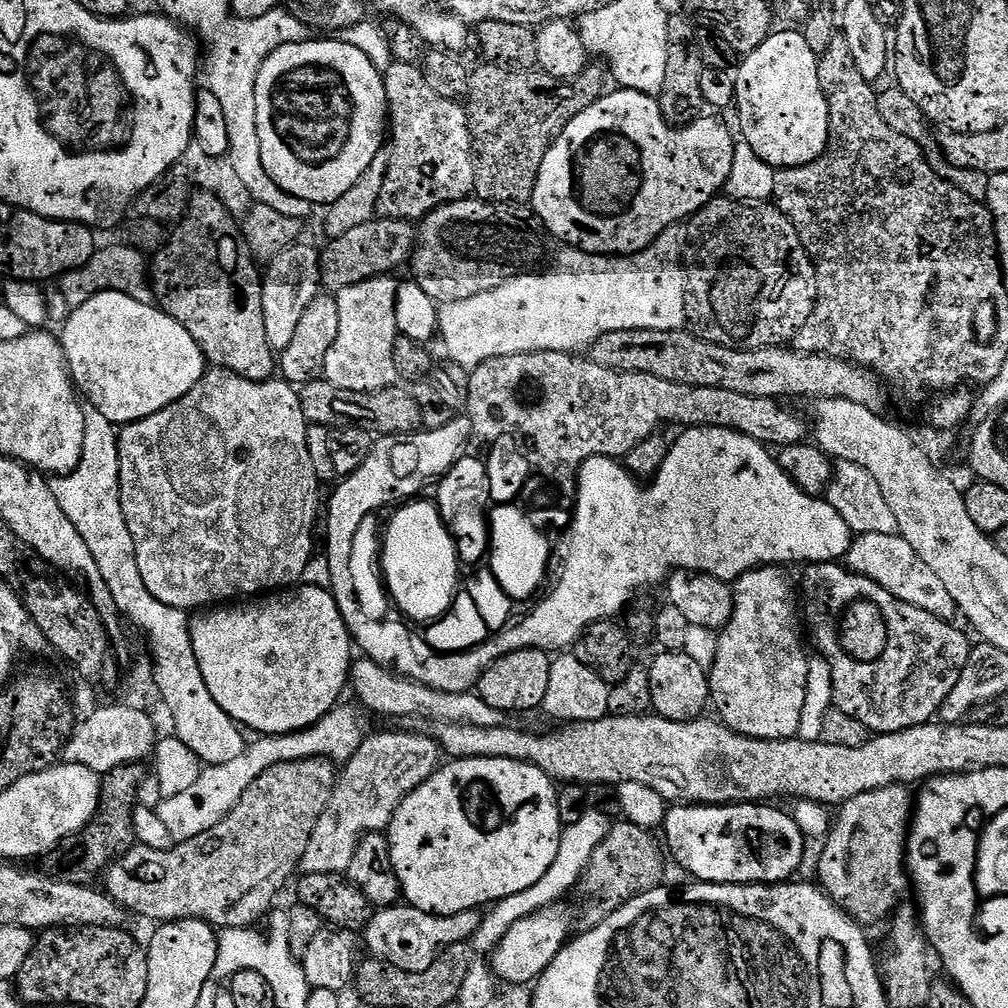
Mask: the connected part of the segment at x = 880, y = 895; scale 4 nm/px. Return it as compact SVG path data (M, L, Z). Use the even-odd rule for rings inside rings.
M891 784L878 790L870 790L858 794L858 798L850 798L839 805L840 817L834 823L823 841L824 849L820 852L820 861L816 864L816 876L819 887L841 910L847 912L857 924L880 924L889 919L900 907L904 887L909 887L910 877L906 871L906 853L908 850L908 834L914 815L914 796L905 785Z

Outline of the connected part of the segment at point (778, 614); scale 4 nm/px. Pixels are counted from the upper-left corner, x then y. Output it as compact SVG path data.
M764 565L753 568L747 574L735 581L733 589L732 617L728 619L728 625L719 633L717 658L710 669L710 700L717 708L719 719L734 729L738 734L758 738L759 740L790 740L798 733L798 722L802 718L802 702L806 702L806 678L808 677L809 653L804 653L804 640L800 637L800 624L802 616L798 601L798 592L794 590L794 582L789 572L781 565Z

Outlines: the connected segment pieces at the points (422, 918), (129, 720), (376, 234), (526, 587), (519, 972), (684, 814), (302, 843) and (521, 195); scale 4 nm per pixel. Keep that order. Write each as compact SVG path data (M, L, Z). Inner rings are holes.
M393 906L379 909L363 929L364 944L371 955L377 960L385 960L398 970L407 972L425 972L430 970L434 961L441 959L447 948L455 944L467 945L475 931L478 930L482 919L481 909L471 908L462 910L462 914L453 916L435 916L411 906Z
M125 702L100 708L81 719L72 729L68 743L64 745L63 759L69 764L86 766L101 774L113 772L123 764L144 762L153 755L157 744L154 724L146 713L131 709Z
M375 218L336 239L329 239L327 243L328 249L323 249L320 262L320 279L325 289L332 288L328 290L338 293L346 286L395 273L395 268L403 264L405 267L416 250L418 228L411 220Z
M515 503L499 504L488 512L493 542L490 542L488 561L490 572L514 602L528 599L540 586L548 568L550 542Z
M557 902L539 908L534 914L522 918L509 928L508 935L504 937L494 956L496 960L494 976L497 981L527 986L539 981L544 971L552 965L554 958L564 949L564 945L573 935L574 912L571 912L566 905L567 903Z
M749 802L747 804L721 804L721 805L719 804L685 804L683 806L669 807L668 816L664 820L663 825L662 825L662 833L664 832L664 836L665 836L665 837L663 836L663 839L666 841L667 851L670 853L670 856L671 856L670 851L672 851L673 858L676 859L678 863L684 864L685 870L688 871L690 875L692 875L692 878L695 878L697 881L700 881L706 884L778 884L781 882L791 881L793 877L795 877L792 875L794 875L795 872L799 870L800 863L802 863L804 860L804 843L806 843L806 837L804 835L804 832L800 829L798 825L796 825L795 820L792 819L791 815L789 815L787 811L779 812L778 809L772 808L772 807L776 807L776 806L769 806L767 803L764 803L764 802Z
M323 756L272 766L242 794L238 806L234 806L218 826L206 830L206 834L173 843L170 850L154 850L137 843L108 869L106 891L121 908L155 922L204 920L216 930L259 925L259 920L271 910L276 895L287 886L288 879L290 884L297 875L310 834L314 834L314 826L318 826L318 818L322 818L334 794L337 779L337 765Z
M496 62L481 63L480 69L472 72L472 84L466 97L468 129L472 135L472 151L476 161L475 195L489 204L523 205L531 201L534 186L538 182L538 170L542 170L542 158L553 142L566 130L566 126L586 106L605 95L604 72L596 62L589 63L579 78L565 82L555 80L543 70L517 70Z

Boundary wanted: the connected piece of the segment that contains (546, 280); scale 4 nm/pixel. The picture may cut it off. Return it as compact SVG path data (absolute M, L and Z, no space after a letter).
M673 226L643 252L613 258L573 251L568 264L557 272L516 276L494 290L466 298L462 302L439 305L438 336L444 339L447 359L471 370L482 362L499 356L517 356L523 352L571 352L591 349L593 342L614 330L666 330L679 332L685 327L686 268L682 257L686 252L686 232Z

